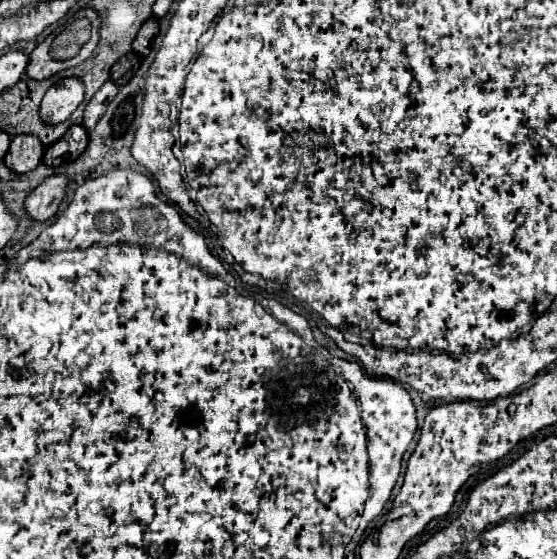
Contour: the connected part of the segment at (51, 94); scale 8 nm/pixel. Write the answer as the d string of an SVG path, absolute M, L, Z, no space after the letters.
M66 76L60 86L50 86L46 92L42 106L40 106L40 116L44 122L58 124L64 122L84 100L84 82L78 76Z

